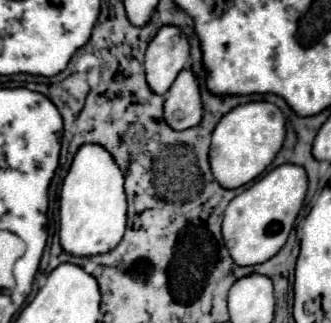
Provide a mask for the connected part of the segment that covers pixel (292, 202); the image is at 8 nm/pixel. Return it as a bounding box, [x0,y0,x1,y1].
[223,164,307,266]

